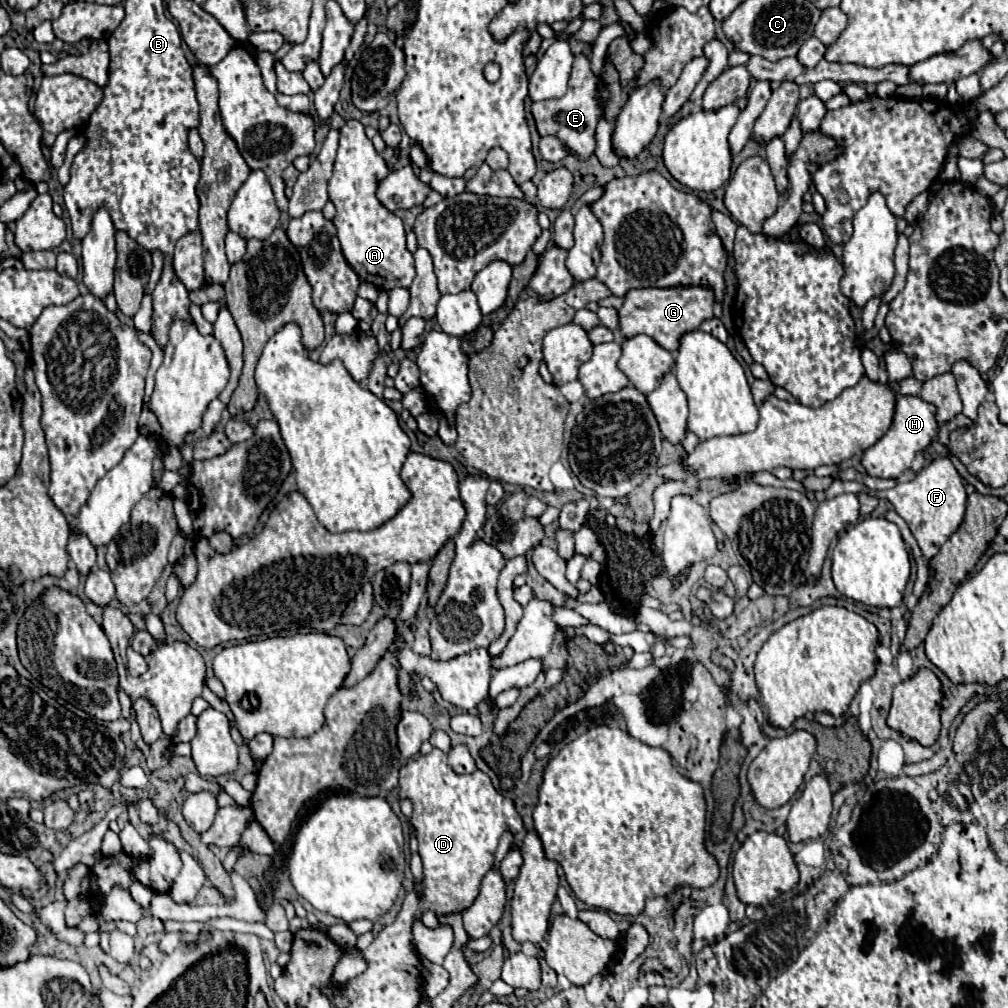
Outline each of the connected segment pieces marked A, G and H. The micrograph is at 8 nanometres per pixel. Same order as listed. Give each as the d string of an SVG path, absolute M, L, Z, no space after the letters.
M346 121L346 125L340 129L340 145L338 145L338 155L334 161L334 173L328 181L328 197L336 205L336 217L334 225L338 229L338 239L344 251L346 261L354 267L354 271L360 275L362 281L374 283L376 287L392 289L392 287L410 287L410 281L414 279L414 259L412 253L406 249L406 233L400 217L390 213L378 199L376 199L376 189L380 179L388 175L388 167L384 159L374 151L372 141L364 133L364 125L360 121Z
M672 287L672 289L630 289L624 297L624 305L618 309L620 335L630 339L634 335L648 335L660 347L676 351L680 347L680 337L688 331L696 331L702 321L712 319L714 293L708 287Z
M900 395L896 401L896 413L892 427L888 433L868 447L862 457L862 465L870 477L880 477L880 479L898 479L906 469L910 469L914 457L924 451L938 433L938 423L936 423L936 407L932 403L922 401L920 397L904 397Z

